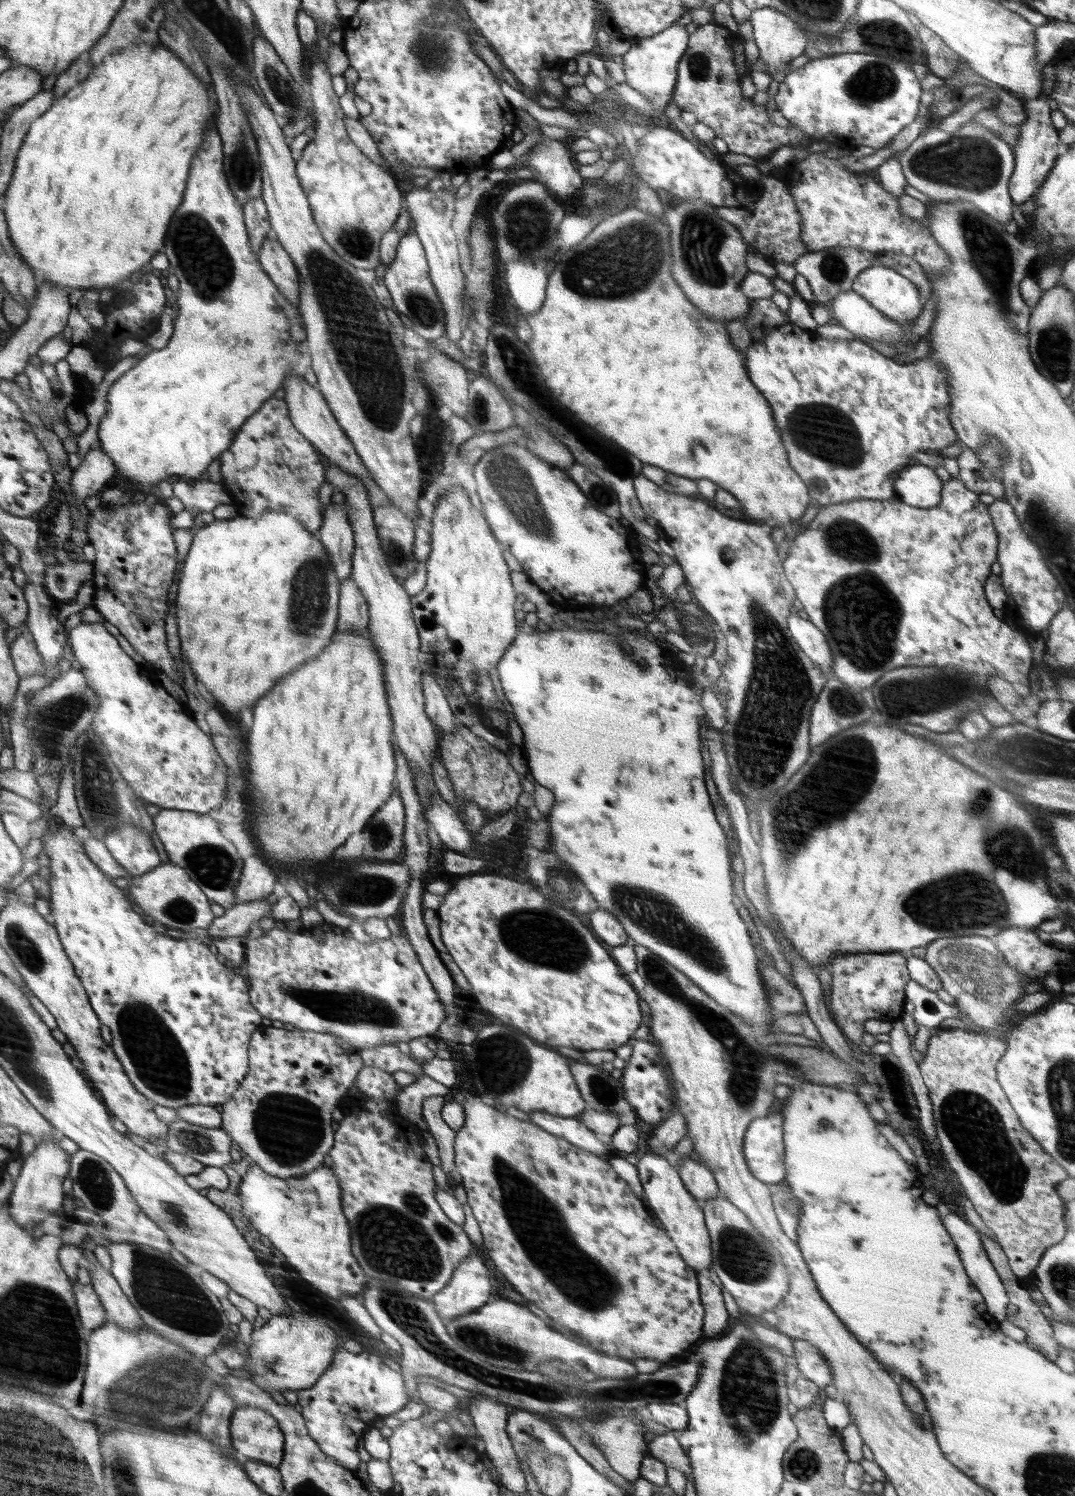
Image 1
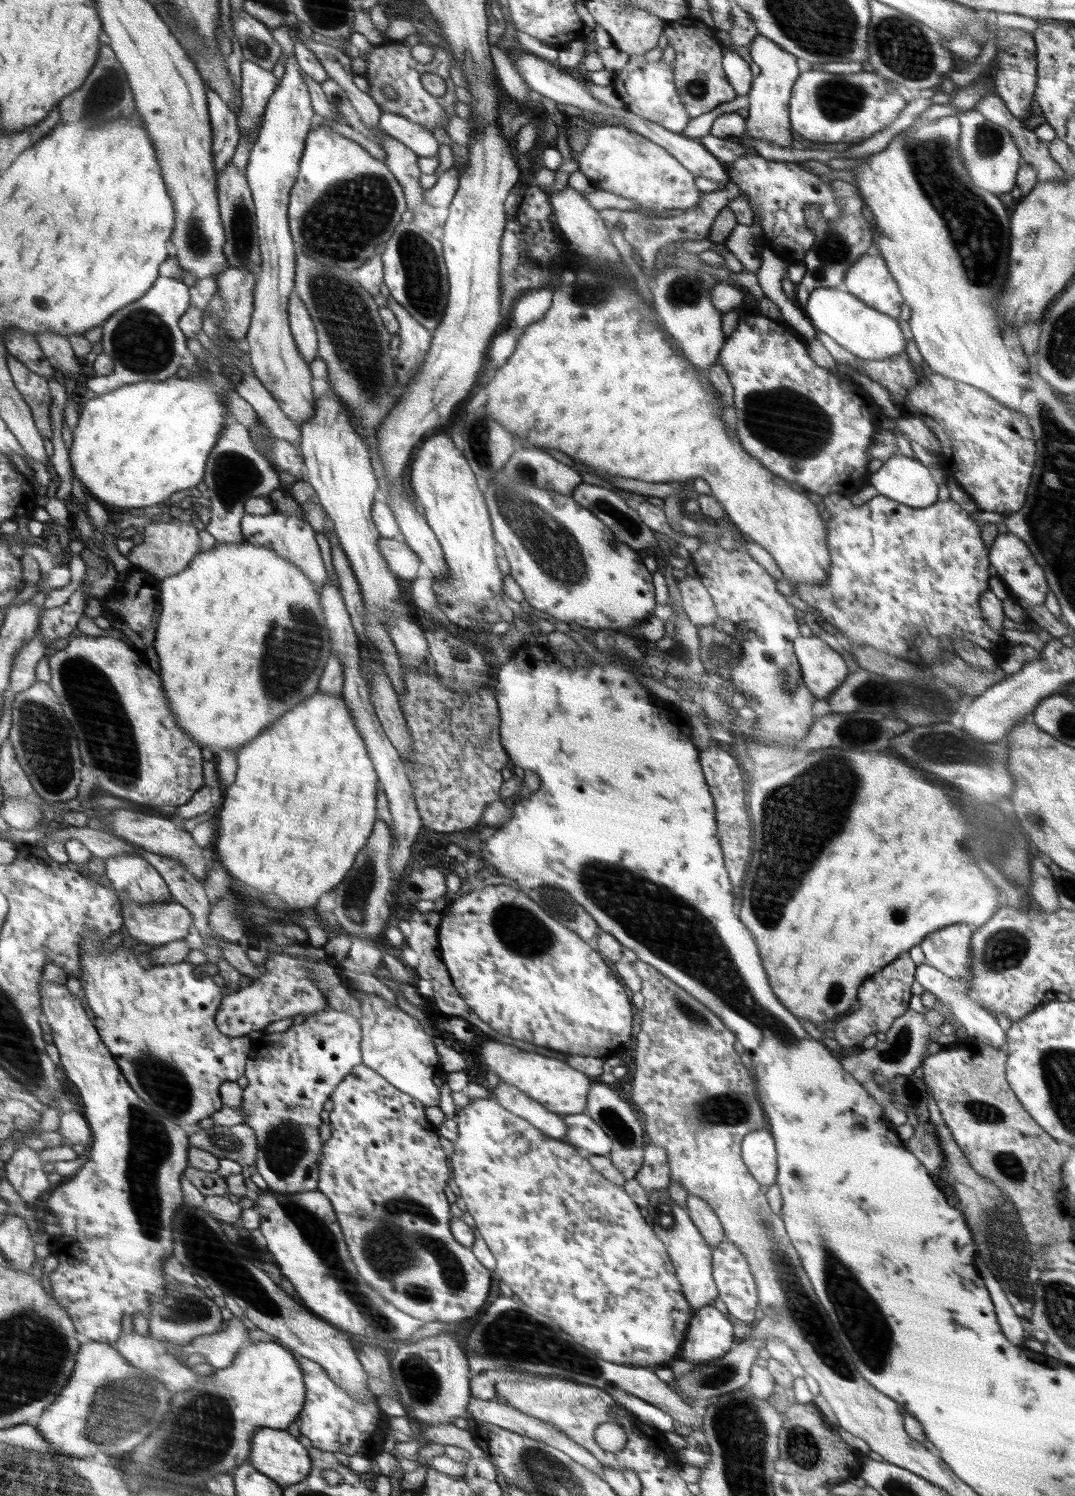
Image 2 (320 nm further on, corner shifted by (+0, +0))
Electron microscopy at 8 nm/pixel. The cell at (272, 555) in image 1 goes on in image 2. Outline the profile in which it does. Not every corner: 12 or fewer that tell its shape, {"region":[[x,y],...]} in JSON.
{"region":[[216,542],[161,583],[173,717],[237,752],[317,694],[313,581]]}

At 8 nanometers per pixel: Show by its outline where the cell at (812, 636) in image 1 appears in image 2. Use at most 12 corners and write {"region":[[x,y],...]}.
{"region":[[799,634],[793,651],[818,700],[849,676],[844,657],[816,635]]}

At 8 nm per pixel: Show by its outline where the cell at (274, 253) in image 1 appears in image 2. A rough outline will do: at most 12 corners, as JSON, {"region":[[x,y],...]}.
{"region":[[294,290],[289,324],[306,361],[318,356],[318,337],[306,305]]}

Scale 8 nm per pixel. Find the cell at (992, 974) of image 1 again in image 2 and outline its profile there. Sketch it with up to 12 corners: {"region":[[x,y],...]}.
{"region":[[966,923],[931,932],[924,962],[969,981],[972,933]]}

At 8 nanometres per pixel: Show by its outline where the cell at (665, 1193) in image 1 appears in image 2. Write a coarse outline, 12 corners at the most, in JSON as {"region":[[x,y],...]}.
{"region":[[653,1190],[646,1220],[670,1248],[694,1313],[719,1294],[712,1247],[675,1204]]}

